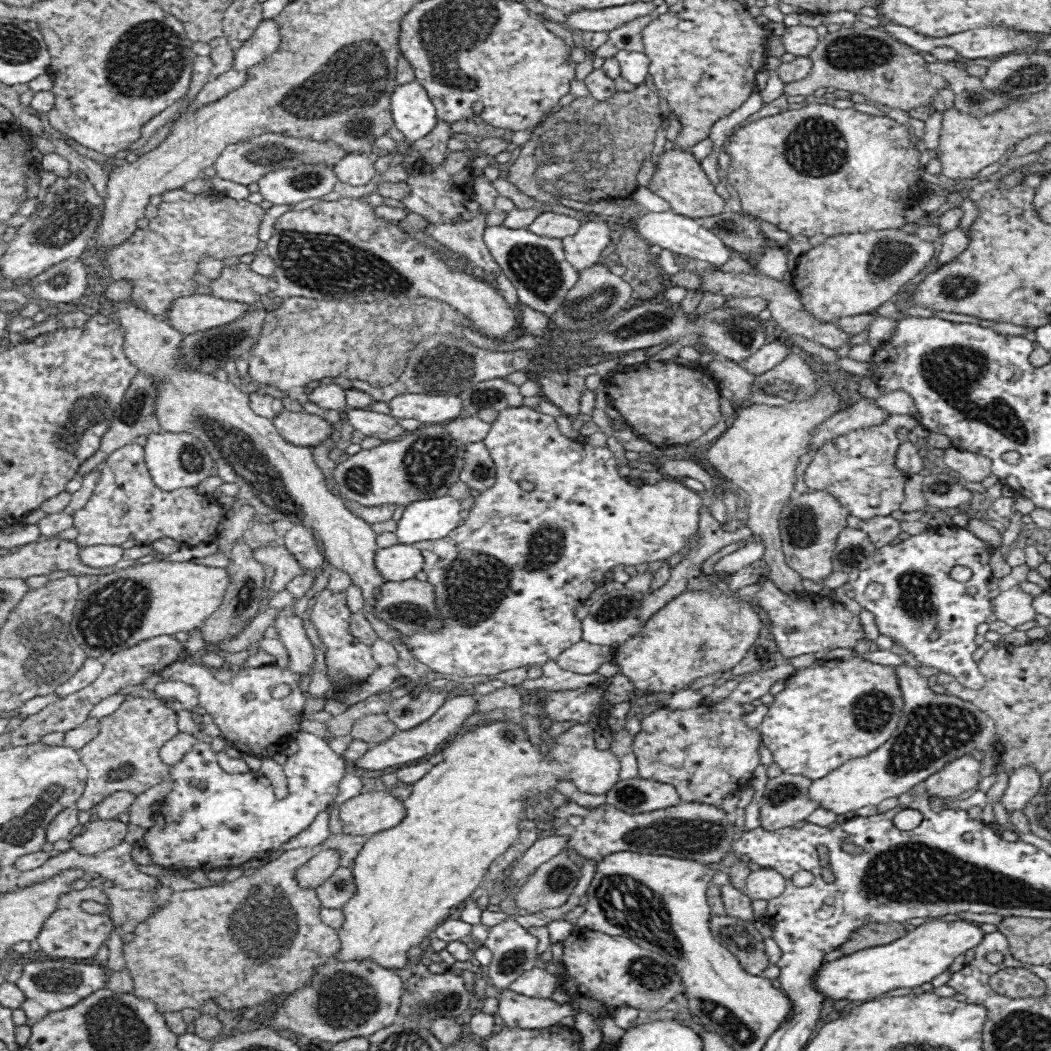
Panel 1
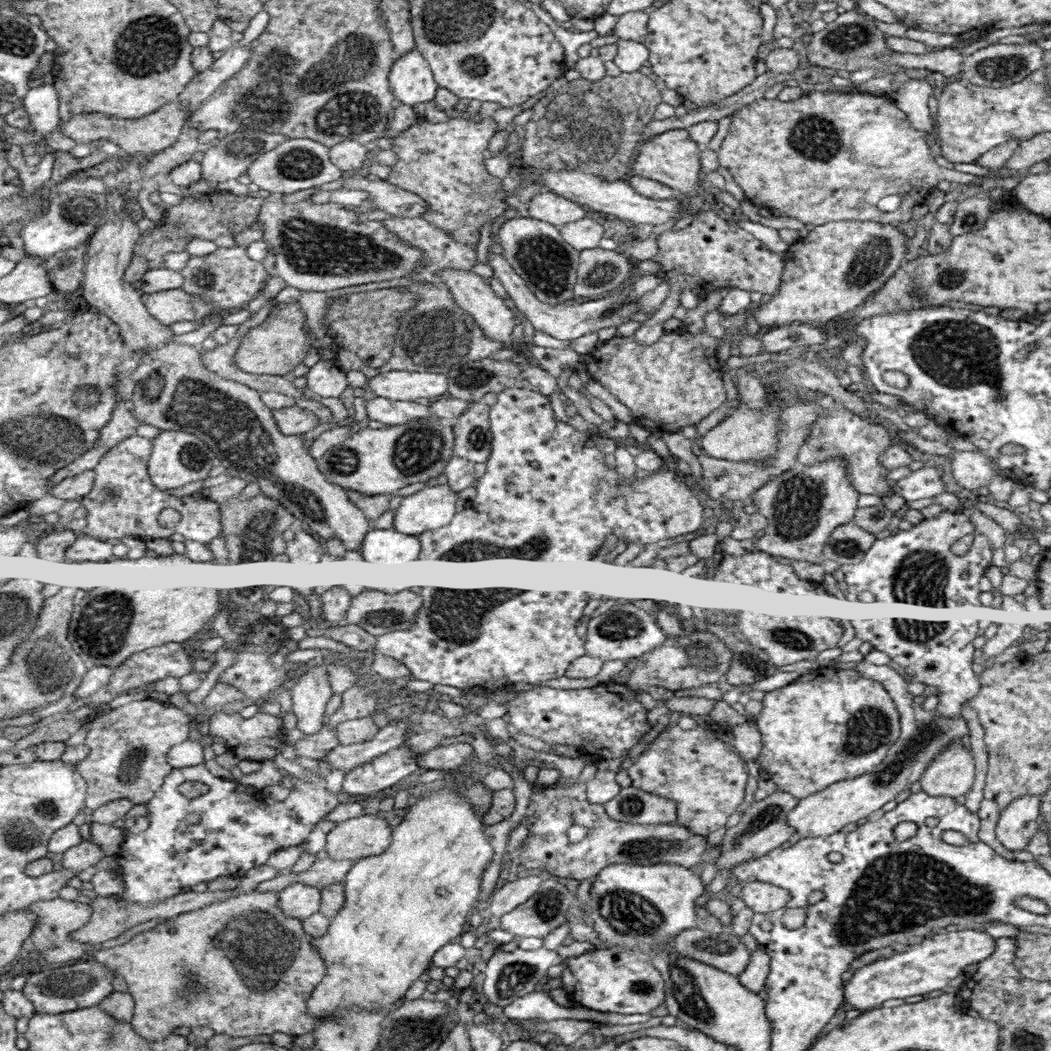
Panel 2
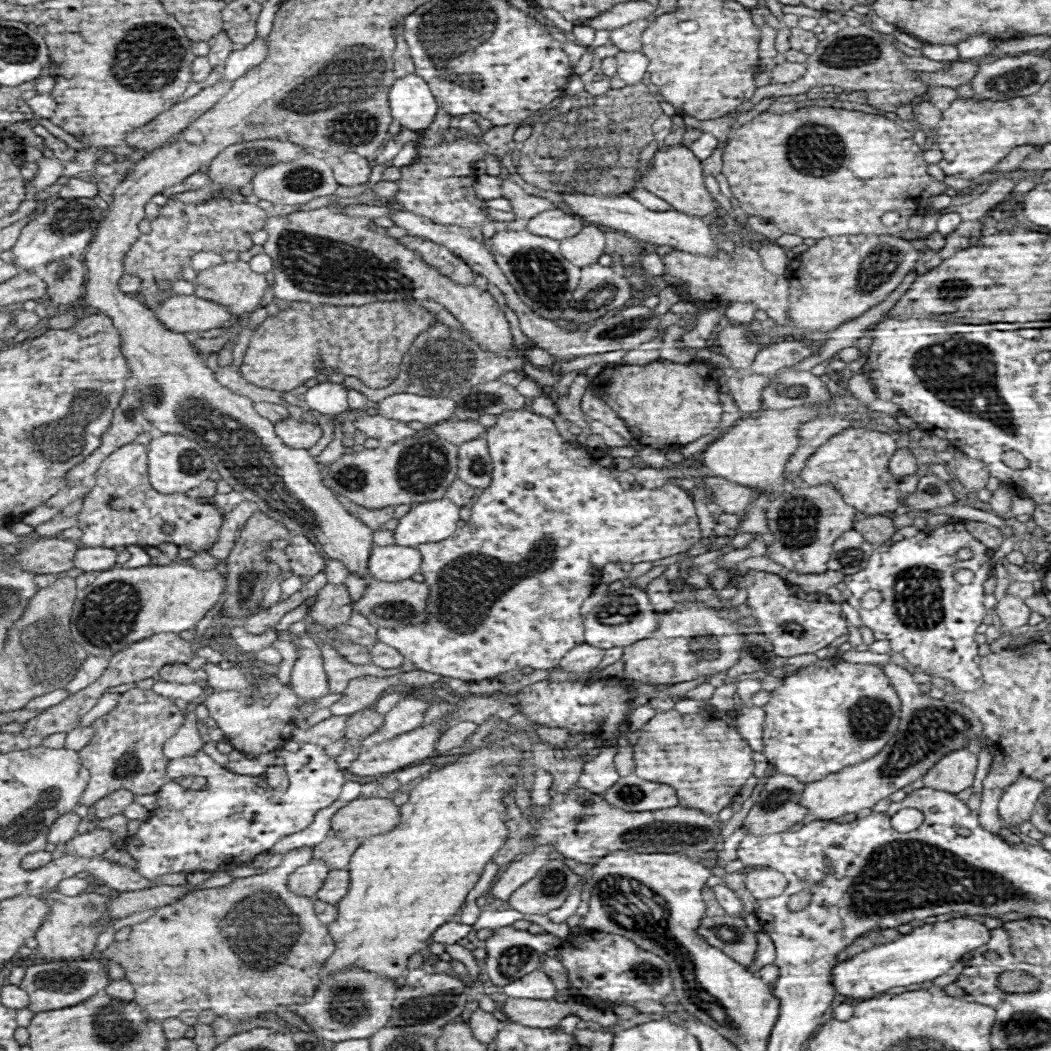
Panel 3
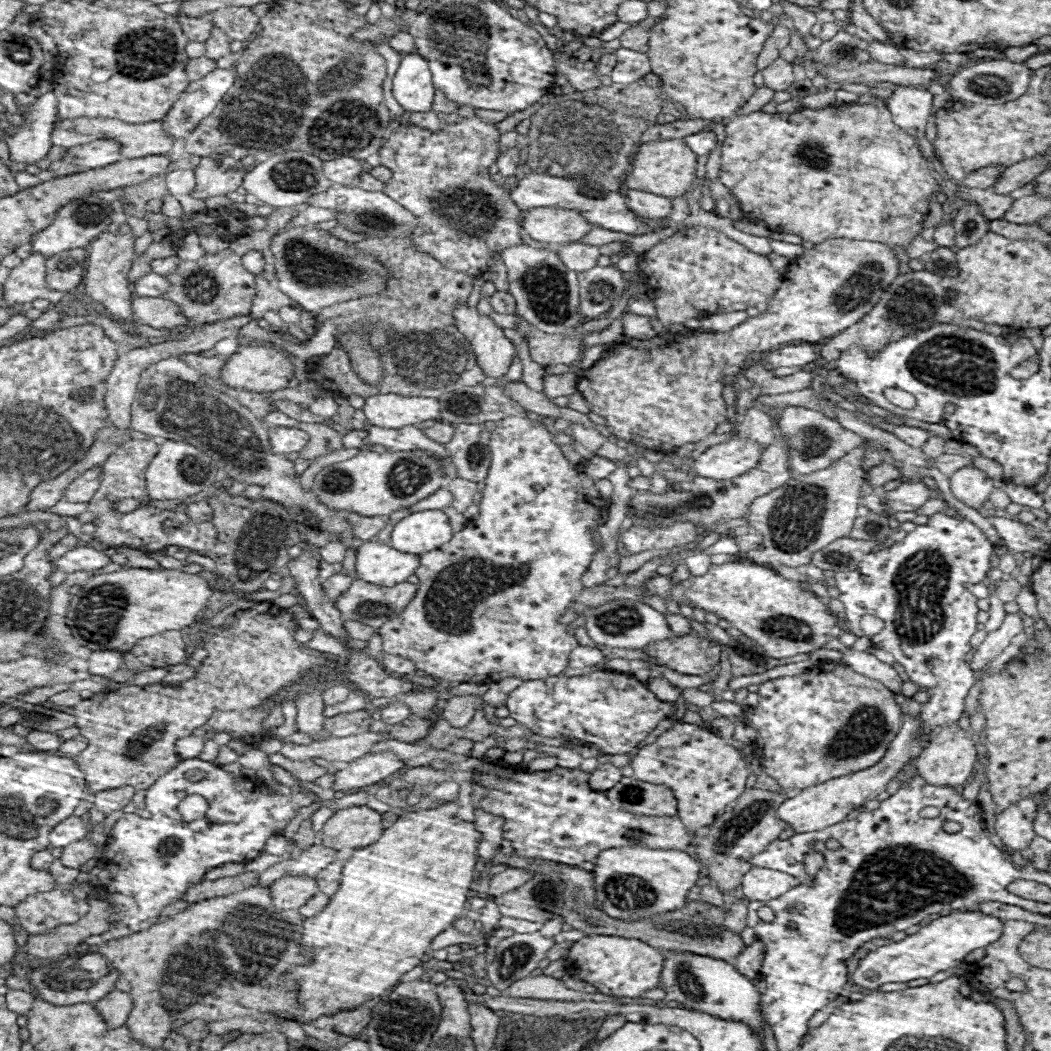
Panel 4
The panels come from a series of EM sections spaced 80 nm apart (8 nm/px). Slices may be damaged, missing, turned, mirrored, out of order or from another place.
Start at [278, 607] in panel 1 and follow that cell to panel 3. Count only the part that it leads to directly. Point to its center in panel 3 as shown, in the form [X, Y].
[308, 681]

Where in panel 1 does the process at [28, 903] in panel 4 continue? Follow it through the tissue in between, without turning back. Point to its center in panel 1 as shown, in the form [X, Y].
[72, 932]

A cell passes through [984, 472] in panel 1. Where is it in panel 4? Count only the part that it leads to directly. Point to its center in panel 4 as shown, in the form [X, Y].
[970, 487]

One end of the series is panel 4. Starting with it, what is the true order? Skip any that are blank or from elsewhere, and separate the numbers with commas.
4, 2, 3, 1

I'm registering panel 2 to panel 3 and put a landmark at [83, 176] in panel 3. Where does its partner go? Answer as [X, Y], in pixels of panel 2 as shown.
[83, 169]

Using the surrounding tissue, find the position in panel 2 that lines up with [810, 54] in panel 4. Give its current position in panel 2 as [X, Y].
[811, 40]

